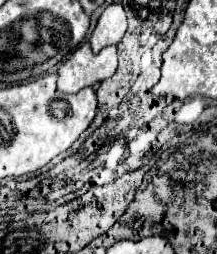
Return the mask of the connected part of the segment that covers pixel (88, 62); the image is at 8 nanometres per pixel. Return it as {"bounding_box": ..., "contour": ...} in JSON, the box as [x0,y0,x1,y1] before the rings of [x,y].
{"bounding_box":[57,41,117,93],"contour":[[[85,41],[57,69],[57,87],[61,93],[77,93],[83,87],[93,87],[109,79],[117,71],[117,47],[105,47],[99,53],[91,51]]]}

